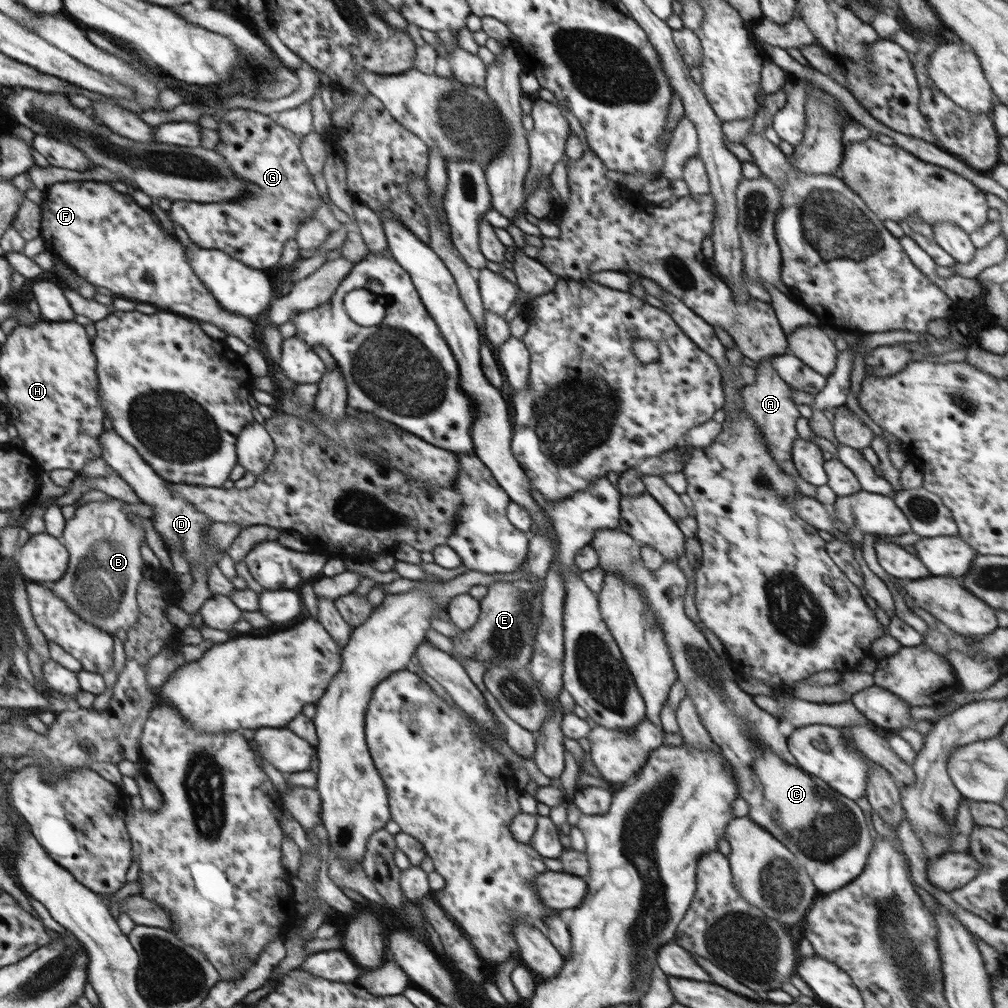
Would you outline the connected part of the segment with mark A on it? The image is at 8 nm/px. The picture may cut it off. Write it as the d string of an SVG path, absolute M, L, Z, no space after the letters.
M774 355L757 362L760 367L758 367L757 370L758 378L756 379L756 383L752 385L744 384L742 387L741 394L743 396L745 412L749 414L749 417L753 419L755 424L758 424L757 427L764 437L765 445L768 447L774 462L777 462L777 465L794 479L797 489L802 495L815 498L816 486L806 482L799 475L792 460L791 450L794 441L800 437L796 430L796 423L801 416L798 409L796 409L796 403L792 401L787 382L784 382L784 380L775 373L774 367L770 363L772 358L774 358Z

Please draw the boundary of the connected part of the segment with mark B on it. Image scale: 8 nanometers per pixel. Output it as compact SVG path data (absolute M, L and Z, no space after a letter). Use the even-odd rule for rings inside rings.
M112 497L107 502L90 501L81 505L75 510L73 517L65 521L60 543L69 553L69 564L63 578L52 584L50 591L58 600L64 600L68 604L66 608L70 608L72 614L78 614L84 622L96 625L111 635L118 630L128 632L138 622L140 610L137 589L142 584L146 568L140 553L142 541L145 539L142 520L150 518L152 513L152 507L147 504L130 504ZM128 514L140 516L140 520L132 522L132 519L128 519ZM80 575L86 576L82 580L86 584L84 594L84 590L80 588L85 584L80 586L78 583ZM74 576L76 581L72 582Z

